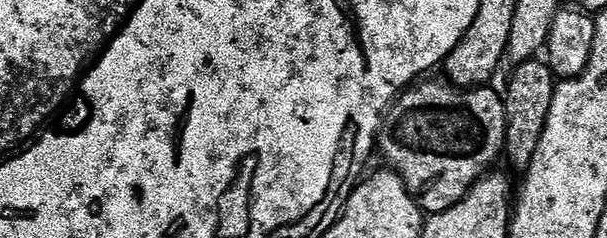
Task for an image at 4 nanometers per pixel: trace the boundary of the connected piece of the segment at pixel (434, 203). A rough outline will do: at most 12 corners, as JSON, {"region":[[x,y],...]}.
{"region":[[421,80],[376,149],[426,215],[505,149],[493,88]]}

